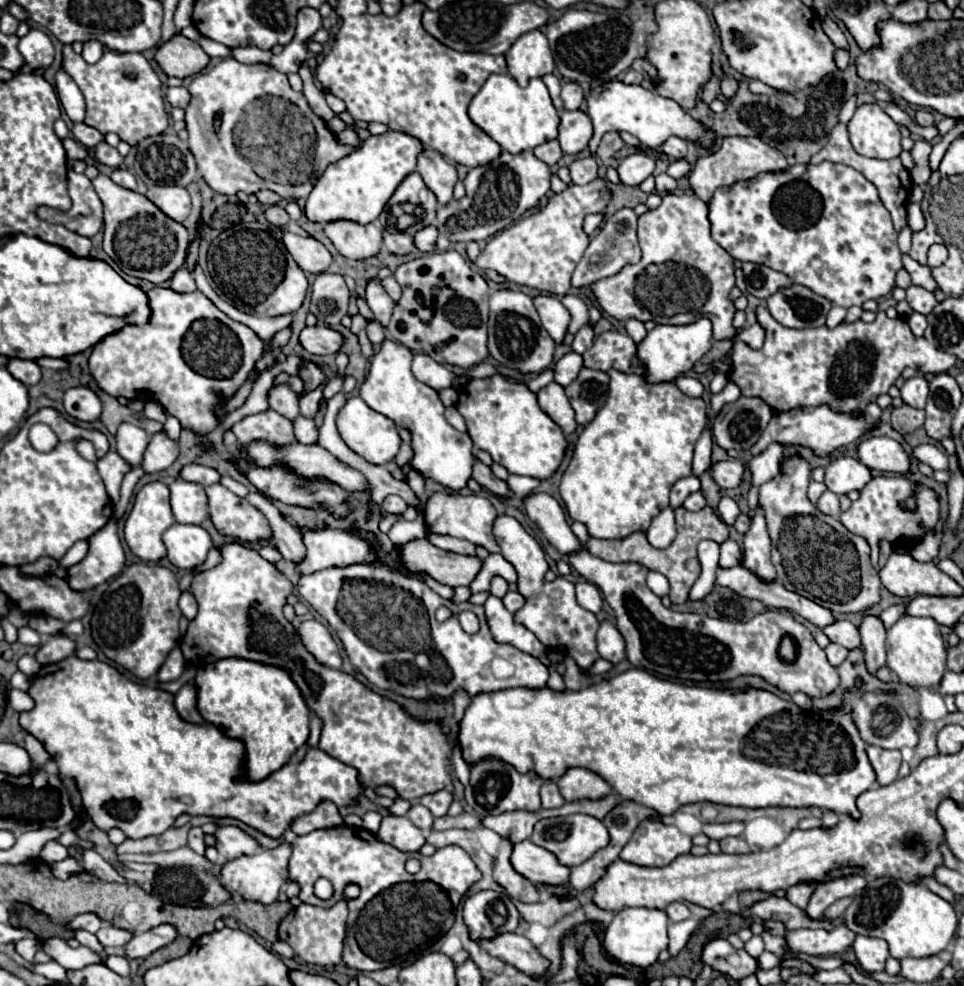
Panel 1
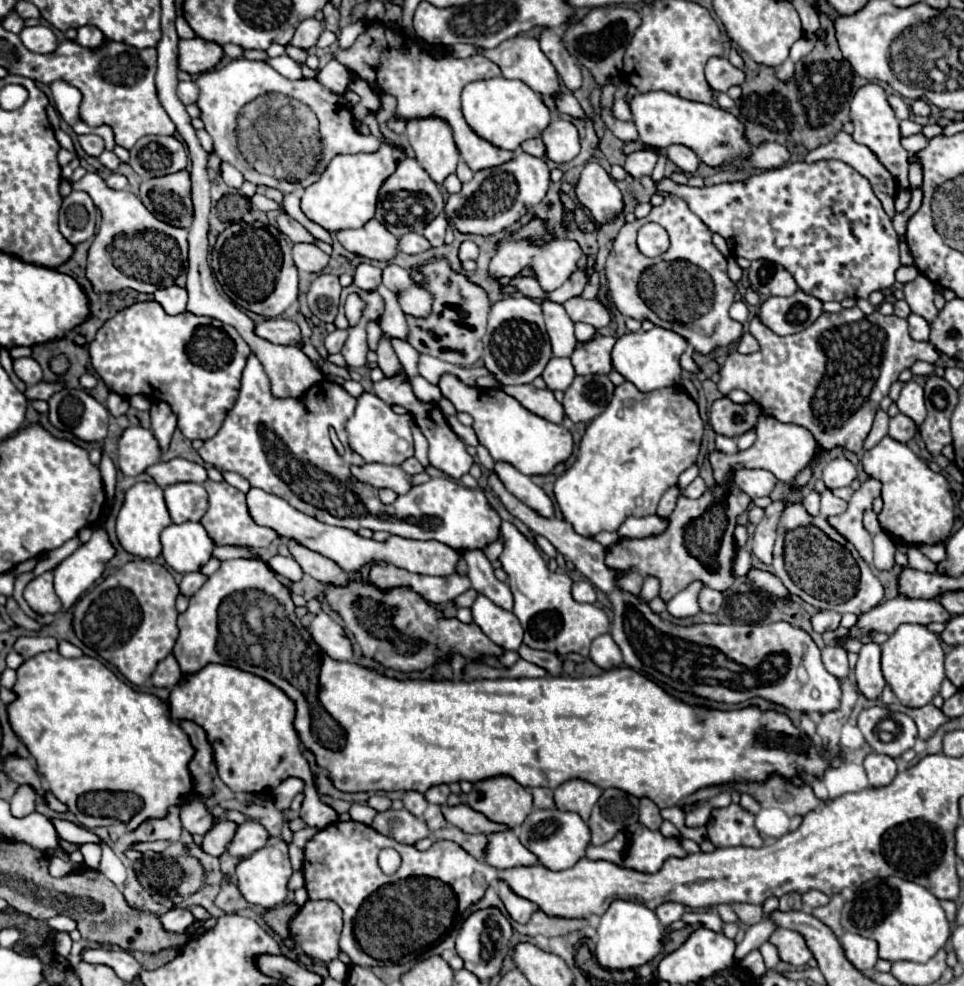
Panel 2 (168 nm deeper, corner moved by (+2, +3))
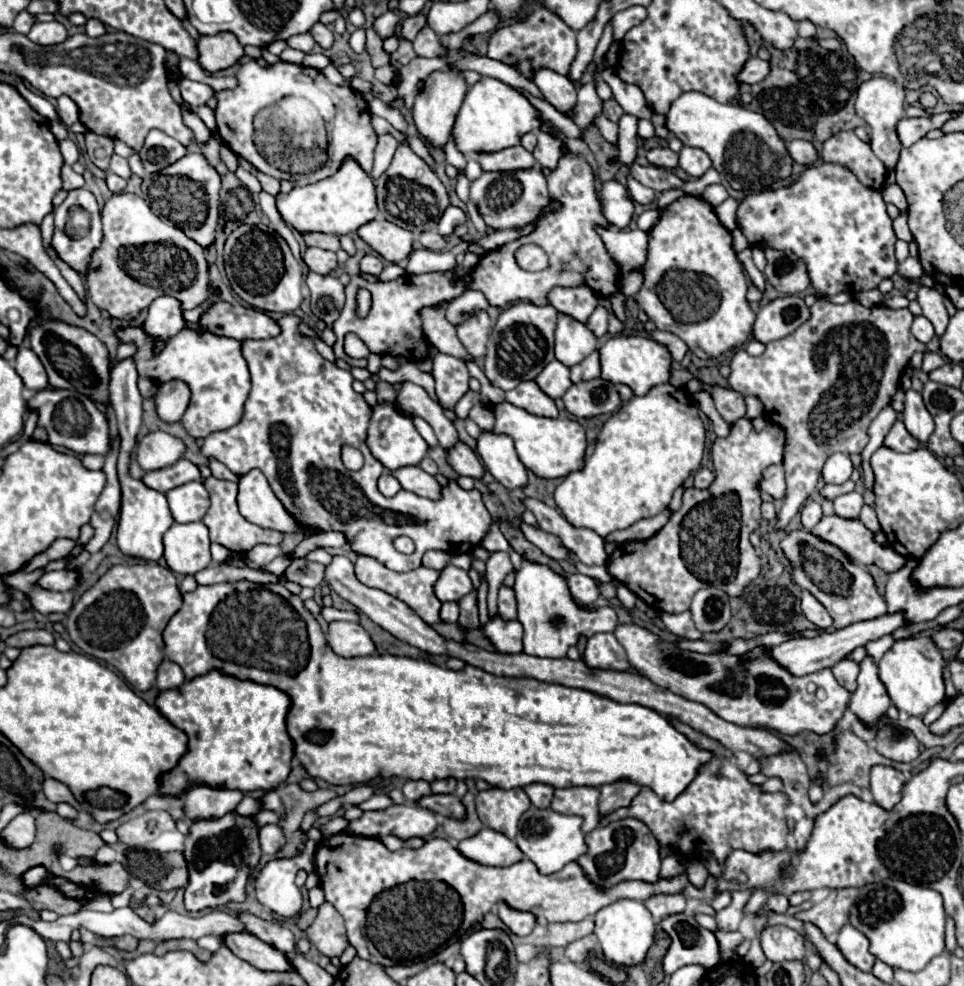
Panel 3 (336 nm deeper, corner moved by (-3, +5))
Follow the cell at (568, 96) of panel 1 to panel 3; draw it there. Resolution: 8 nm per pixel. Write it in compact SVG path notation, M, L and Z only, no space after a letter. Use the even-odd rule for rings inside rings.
M539 6L527 18L495 30L489 38L487 56L491 60L499 60L499 62L515 68L525 78L531 78L529 76L531 68L551 68L553 72L567 74L567 70L577 54L575 36L577 36L575 30L571 30L555 12L551 12L545 6Z

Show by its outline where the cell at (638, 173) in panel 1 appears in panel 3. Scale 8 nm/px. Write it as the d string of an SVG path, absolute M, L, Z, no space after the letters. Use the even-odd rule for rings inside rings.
M653 148L647 152L647 160L653 166L661 166L661 168L677 168L679 166L679 154L673 152L671 148Z

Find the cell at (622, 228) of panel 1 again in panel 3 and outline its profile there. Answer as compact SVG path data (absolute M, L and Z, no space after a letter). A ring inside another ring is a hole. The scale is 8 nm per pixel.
M587 286L553 288L549 292L549 302L557 312L567 314L579 322L587 322L587 318L593 314L597 306L597 296Z

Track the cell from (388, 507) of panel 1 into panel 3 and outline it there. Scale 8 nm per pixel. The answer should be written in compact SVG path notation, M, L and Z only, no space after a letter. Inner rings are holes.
M383 472L381 476L379 476L379 492L383 494L383 496L395 496L399 490L401 490L401 484L399 484L399 480L395 480L395 476L391 476L389 472Z

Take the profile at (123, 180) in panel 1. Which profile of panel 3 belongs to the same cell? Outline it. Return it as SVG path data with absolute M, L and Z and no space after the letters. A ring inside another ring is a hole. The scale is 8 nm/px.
M109 172L109 174L107 174L107 188L109 188L113 194L123 192L123 190L125 190L125 186L127 186L127 180L125 180L125 178L121 178L121 176L113 174L113 172Z

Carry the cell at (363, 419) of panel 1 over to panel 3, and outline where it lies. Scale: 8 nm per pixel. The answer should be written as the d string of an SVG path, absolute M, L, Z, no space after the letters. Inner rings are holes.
M377 404L373 408L373 416L369 422L369 436L367 436L367 446L371 450L371 454L387 468L387 470L395 470L395 468L403 468L403 466L413 466L419 464L429 446L427 442L421 438L421 434L415 430L411 418L407 414L401 414L399 410L395 410L389 404Z

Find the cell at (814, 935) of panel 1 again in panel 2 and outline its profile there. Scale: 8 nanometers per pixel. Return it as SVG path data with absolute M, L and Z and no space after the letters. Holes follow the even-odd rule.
M776 928L774 934L770 936L770 942L778 948L780 960L784 960L792 966L804 966L812 958L810 948L806 946L806 940L802 938L802 934L794 932L794 930Z

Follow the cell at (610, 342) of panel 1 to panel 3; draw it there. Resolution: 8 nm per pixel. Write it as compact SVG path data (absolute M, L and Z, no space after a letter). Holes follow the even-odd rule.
M593 352L583 362L579 362L577 366L571 366L571 382L577 384L581 380L583 382L593 380L593 378L599 376L599 372L601 372L601 368L599 368L599 354Z

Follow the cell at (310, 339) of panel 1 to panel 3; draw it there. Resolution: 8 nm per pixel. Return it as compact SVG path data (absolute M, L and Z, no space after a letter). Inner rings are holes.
M217 300L205 308L203 316L199 318L199 326L207 328L207 332L215 332L217 336L235 340L271 338L281 332L277 322L267 314L241 304L233 306L225 300Z

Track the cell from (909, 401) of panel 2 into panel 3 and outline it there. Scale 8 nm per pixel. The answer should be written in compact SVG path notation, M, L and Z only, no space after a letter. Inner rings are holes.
M907 390L905 394L905 410L903 410L903 424L909 430L909 434L919 440L921 444L925 444L929 440L929 436L933 434L933 418L927 412L923 398L919 392L915 390Z

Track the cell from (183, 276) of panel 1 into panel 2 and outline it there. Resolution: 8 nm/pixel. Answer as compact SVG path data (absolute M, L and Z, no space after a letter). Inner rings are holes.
M168 286L168 288L154 292L154 300L158 300L168 314L184 312L186 310L186 298L188 298L188 294L186 294L184 286Z

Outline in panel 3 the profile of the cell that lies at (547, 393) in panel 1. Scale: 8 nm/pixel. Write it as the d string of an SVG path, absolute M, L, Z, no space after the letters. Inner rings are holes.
M523 382L517 388L507 392L507 402L511 402L517 408L523 408L535 416L547 416L547 418L557 418L559 410L547 394L541 392L541 388L535 382Z

